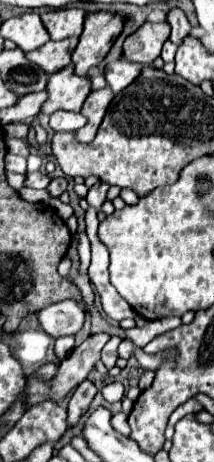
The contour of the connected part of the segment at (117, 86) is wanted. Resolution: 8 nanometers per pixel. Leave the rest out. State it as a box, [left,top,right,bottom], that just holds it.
[104,59,144,93]

